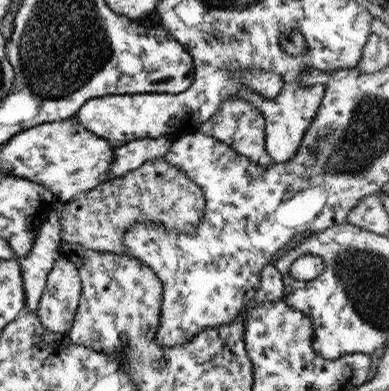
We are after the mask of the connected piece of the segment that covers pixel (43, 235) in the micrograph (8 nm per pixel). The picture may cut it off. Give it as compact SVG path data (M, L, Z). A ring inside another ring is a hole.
M58 211L50 213L36 234L31 248L32 252L28 252L28 256L20 258L27 310L37 310L39 300L44 294L46 276L52 270L54 262L62 258L61 220L62 215Z

